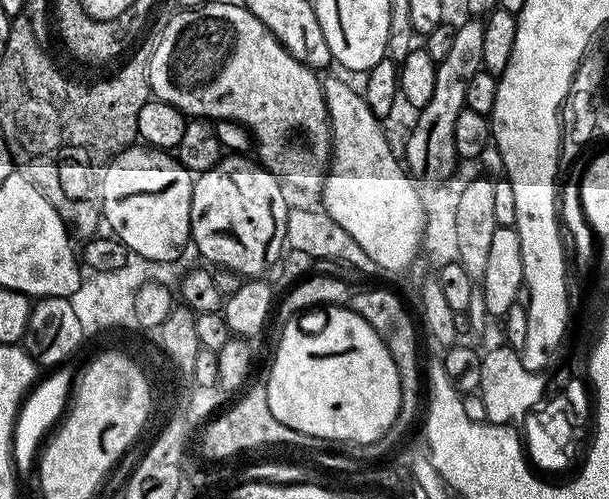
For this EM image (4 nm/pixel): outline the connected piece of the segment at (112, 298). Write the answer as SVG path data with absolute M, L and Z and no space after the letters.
M129 254L128 260L118 269L109 271L85 270L80 276L78 289L71 295L74 313L82 324L85 336L92 337L99 331L108 331L111 327L124 327L133 322L134 297L138 297L138 289L147 283L179 284L185 270L185 264L177 261L163 263L150 261L140 255Z

